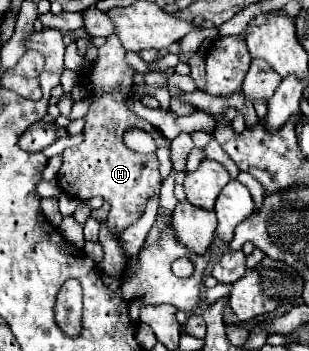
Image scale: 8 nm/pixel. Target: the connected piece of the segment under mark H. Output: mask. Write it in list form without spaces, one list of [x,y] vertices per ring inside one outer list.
[[[110,35],[106,43],[98,49],[98,61],[88,67],[88,91],[94,95],[88,113],[84,115],[84,131],[82,143],[70,147],[62,153],[62,167],[58,171],[60,189],[76,199],[90,199],[100,195],[106,203],[110,203],[110,215],[106,219],[108,231],[120,239],[120,235],[136,223],[144,215],[146,203],[160,191],[162,179],[158,171],[158,159],[154,153],[134,153],[124,145],[124,133],[128,129],[141,129],[154,133],[150,123],[140,119],[128,107],[128,91],[134,83],[134,69],[126,63],[126,49],[116,35]]]

